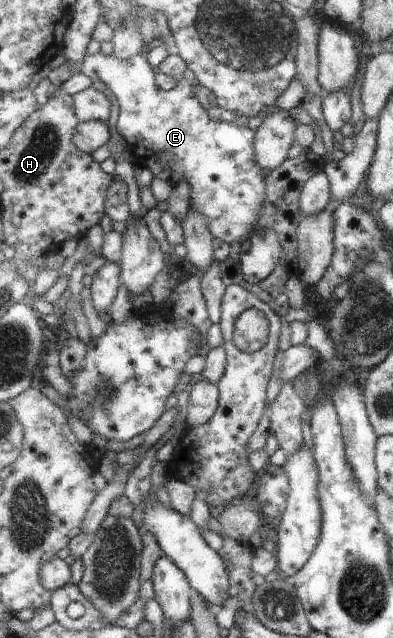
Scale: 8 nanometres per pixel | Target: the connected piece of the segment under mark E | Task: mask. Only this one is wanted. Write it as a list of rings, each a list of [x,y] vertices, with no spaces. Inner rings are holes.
[[[102,52],[88,55],[82,65],[82,73],[92,80],[100,80],[116,96],[120,104],[120,113],[116,129],[129,147],[134,162],[148,169],[152,176],[167,180],[175,186],[178,180],[185,178],[191,190],[191,203],[202,214],[207,216],[214,238],[223,240],[229,245],[244,241],[257,228],[261,210],[267,203],[266,172],[256,159],[256,133],[246,126],[234,122],[212,121],[207,110],[202,108],[198,98],[193,95],[194,86],[199,80],[194,75],[187,75],[178,80],[177,85],[166,92],[157,85],[157,74],[154,74],[145,53],[128,60],[119,59],[115,54],[105,55]]]

